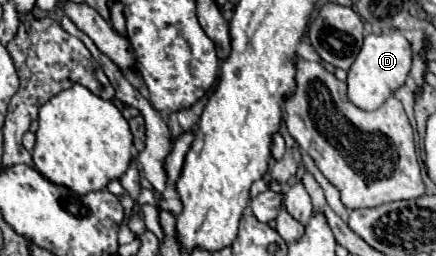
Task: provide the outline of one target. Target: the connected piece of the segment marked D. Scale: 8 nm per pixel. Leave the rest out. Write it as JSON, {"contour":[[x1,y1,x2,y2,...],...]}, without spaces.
{"contour":[[398,31,386,35,366,35,364,45,348,71,348,97,360,109,372,111,380,107,400,85,404,85,412,67,412,47]]}

